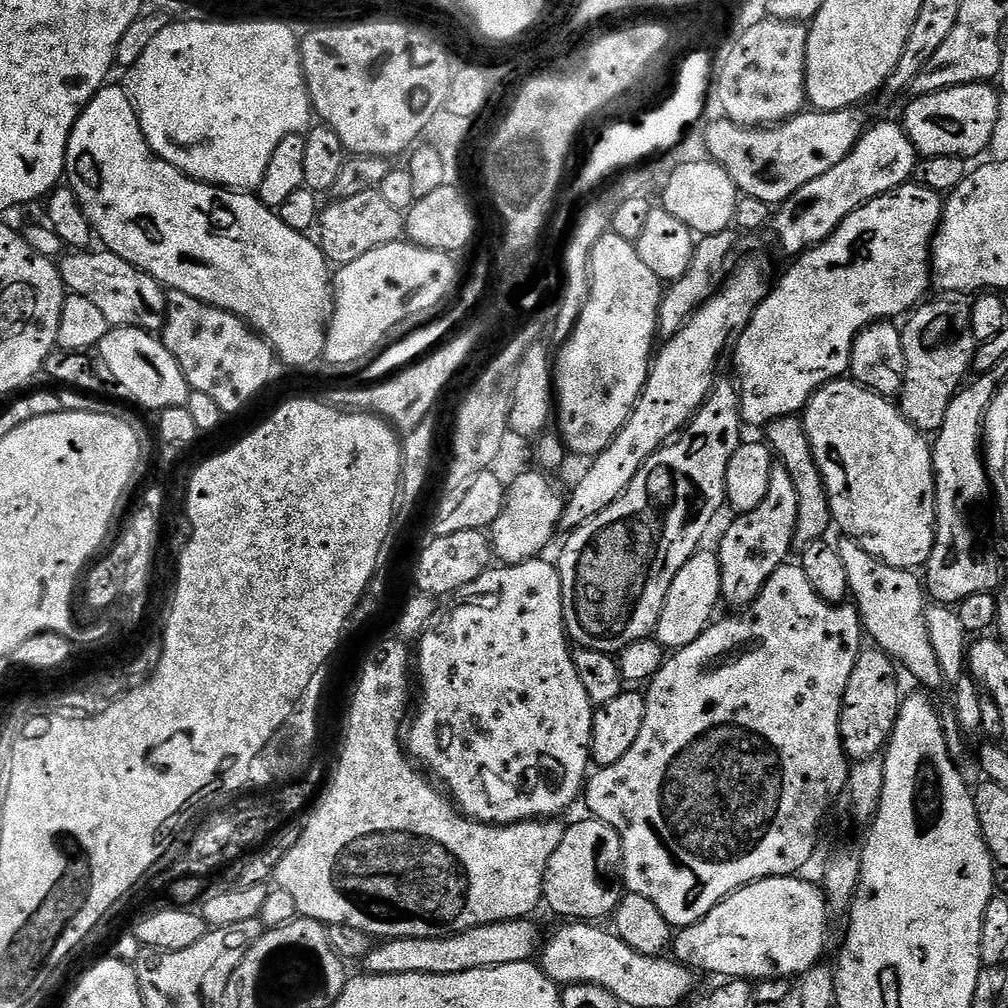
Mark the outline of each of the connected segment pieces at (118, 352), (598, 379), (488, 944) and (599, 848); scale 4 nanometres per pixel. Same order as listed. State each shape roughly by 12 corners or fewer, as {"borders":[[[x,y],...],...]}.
{"borders":[[[112,328],[98,359],[133,405],[187,405],[159,335]],[[594,242],[554,356],[554,420],[597,456],[648,380],[662,282],[635,243]],[[535,919],[442,938],[385,939],[362,961],[386,974],[462,974],[531,961]],[[568,824],[543,903],[572,922],[611,917],[626,889],[622,842]]]}

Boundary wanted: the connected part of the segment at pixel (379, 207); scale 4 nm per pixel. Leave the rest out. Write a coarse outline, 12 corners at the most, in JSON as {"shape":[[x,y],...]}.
{"shape":[[379,190],[333,199],[318,243],[349,264],[405,235],[405,213]]}

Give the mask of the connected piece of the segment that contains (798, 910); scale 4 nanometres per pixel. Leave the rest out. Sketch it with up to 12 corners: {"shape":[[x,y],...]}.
{"shape":[[799,875],[720,900],[670,945],[697,973],[759,982],[821,963],[828,897]]}

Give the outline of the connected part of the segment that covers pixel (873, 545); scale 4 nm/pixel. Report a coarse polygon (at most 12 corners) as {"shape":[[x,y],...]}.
{"shape":[[851,378],[802,419],[833,525],[886,566],[936,541],[932,444]]}

